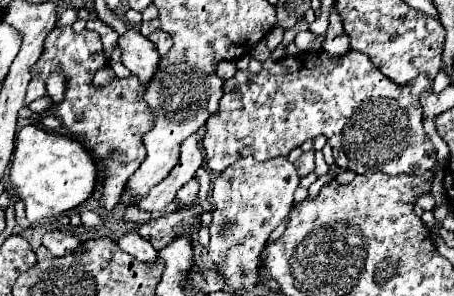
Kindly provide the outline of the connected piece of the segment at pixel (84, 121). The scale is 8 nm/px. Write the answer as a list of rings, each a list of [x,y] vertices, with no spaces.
[[[61,27],[61,29],[53,29],[45,41],[45,53],[39,57],[39,61],[31,67],[31,81],[27,87],[27,97],[25,97],[25,105],[29,105],[31,101],[43,97],[47,93],[45,89],[45,81],[49,77],[49,73],[57,67],[61,67],[61,71],[67,75],[67,83],[65,83],[65,101],[61,105],[53,105],[47,113],[57,115],[63,123],[65,129],[79,139],[93,155],[93,159],[99,163],[99,167],[103,167],[103,197],[101,197],[101,205],[105,209],[113,209],[121,197],[121,191],[125,189],[129,177],[139,169],[139,165],[145,159],[145,147],[143,147],[143,135],[151,129],[153,123],[153,115],[147,107],[147,103],[143,101],[143,85],[139,83],[139,79],[135,75],[127,77],[127,79],[115,79],[111,85],[107,87],[95,87],[93,85],[93,77],[97,73],[97,69],[103,69],[107,65],[105,55],[103,55],[103,43],[99,33],[95,31],[81,31],[75,33],[71,27]]]

